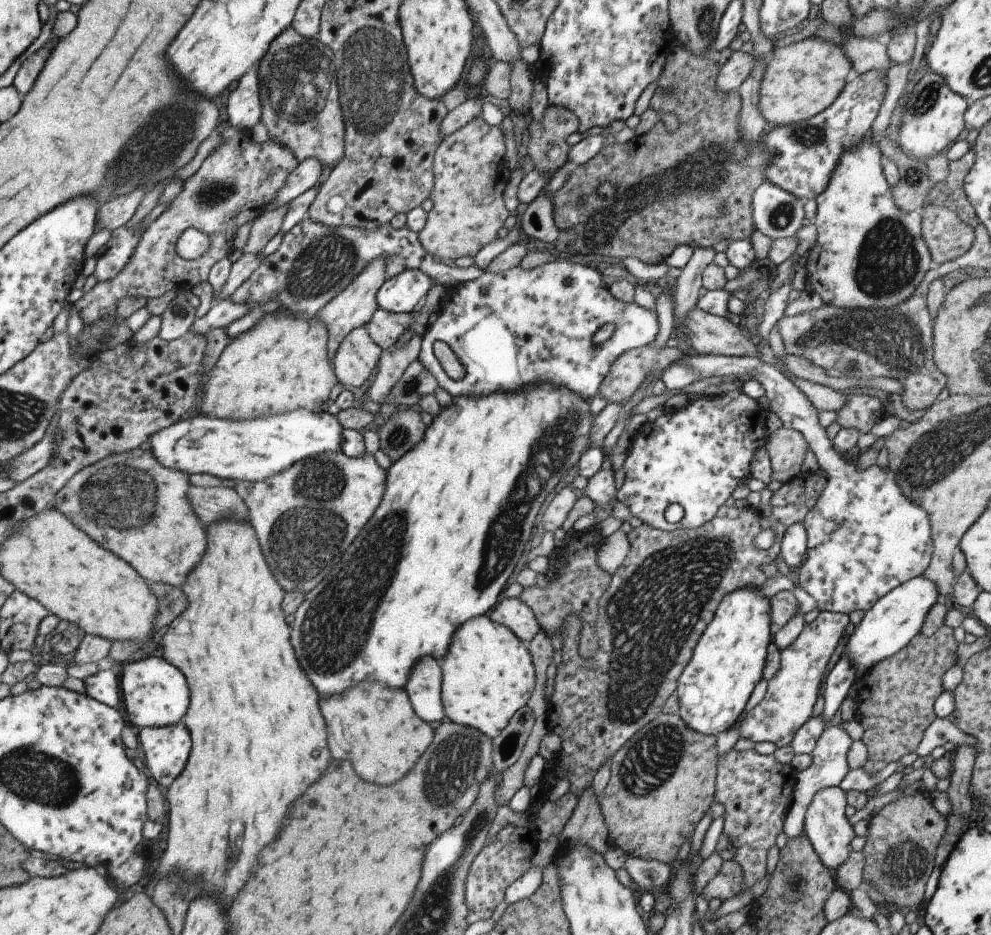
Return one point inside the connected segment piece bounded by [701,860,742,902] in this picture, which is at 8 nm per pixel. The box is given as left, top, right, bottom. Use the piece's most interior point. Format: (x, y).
(726, 883)

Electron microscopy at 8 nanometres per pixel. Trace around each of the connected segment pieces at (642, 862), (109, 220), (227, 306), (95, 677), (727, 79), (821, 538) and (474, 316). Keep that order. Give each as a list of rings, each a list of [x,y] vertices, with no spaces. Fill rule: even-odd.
[[[627,856],[623,869],[625,869],[632,882],[640,886],[642,892],[661,888],[663,884],[668,884],[673,869],[669,864],[657,859],[642,859],[634,856]]]
[[[140,187],[135,189],[135,192],[114,198],[108,203],[100,205],[97,209],[97,224],[93,234],[99,232],[99,230],[114,231],[125,226],[133,218],[133,214],[137,212],[139,204],[143,202],[145,193],[147,193],[146,189]]]
[[[229,298],[223,299],[218,303],[212,304],[205,315],[196,319],[191,332],[207,334],[213,328],[227,329],[249,312],[250,306],[247,303],[235,302]]]
[[[114,667],[108,671],[98,671],[83,680],[85,681],[86,694],[89,697],[113,708],[121,706],[122,686],[119,668]]]
[[[733,51],[728,60],[720,66],[714,82],[716,91],[737,91],[755,66],[756,60],[751,53]]]
[[[690,352],[685,353],[682,359],[665,367],[664,371],[660,372],[659,378],[665,390],[679,390],[701,378],[724,374],[747,374],[747,372],[753,374],[753,379],[758,380],[763,387],[767,398],[767,410],[773,412],[781,420],[783,427],[796,430],[803,435],[808,449],[816,458],[818,468],[823,469],[823,472],[827,474],[821,498],[815,501],[804,516],[806,553],[797,570],[797,586],[813,597],[819,611],[847,614],[853,610],[866,611],[892,588],[910,578],[922,575],[932,555],[930,520],[925,510],[904,495],[894,479],[894,472],[891,472],[887,465],[881,467],[874,464],[862,471],[856,471],[857,452],[851,456],[842,456],[833,448],[832,440],[825,435],[825,429],[817,421],[818,411],[790,380],[781,375],[779,369],[774,368],[771,360],[759,358],[754,354],[726,357]]]
[[[570,260],[561,262],[552,261],[530,270],[523,270],[519,266],[496,273],[485,270],[477,278],[465,281],[459,286],[453,288],[445,288],[444,298],[439,307],[438,315],[420,338],[420,349],[417,359],[419,359],[419,362],[421,362],[421,364],[435,377],[439,388],[446,390],[451,397],[459,395],[470,397],[473,396],[473,394],[475,394],[475,396],[481,396],[481,394],[489,394],[491,390],[493,390],[493,392],[495,392],[495,390],[501,390],[501,392],[517,392],[517,388],[521,388],[521,386],[525,386],[525,384],[533,384],[533,382],[539,382],[539,380],[543,380],[543,382],[545,382],[545,380],[551,380],[554,385],[567,387],[570,391],[576,392],[584,399],[591,400],[593,396],[597,396],[598,386],[601,384],[603,377],[607,374],[608,368],[611,366],[611,363],[615,358],[626,350],[651,344],[651,341],[655,338],[655,334],[657,334],[655,312],[645,310],[634,302],[633,304],[629,303],[628,305],[624,305],[618,300],[615,300],[608,293],[608,290],[605,288],[605,282],[597,270],[582,266],[581,264],[574,264]],[[609,322],[615,325],[614,333],[612,333],[611,336],[601,344],[597,346],[593,345],[593,343],[591,343],[591,336],[593,336],[593,333],[600,326],[603,326],[603,324],[609,324]],[[433,342],[445,342],[445,344],[449,346],[463,367],[463,378],[460,380],[453,380],[445,375],[441,364],[433,355],[433,350],[431,349],[433,348]]]

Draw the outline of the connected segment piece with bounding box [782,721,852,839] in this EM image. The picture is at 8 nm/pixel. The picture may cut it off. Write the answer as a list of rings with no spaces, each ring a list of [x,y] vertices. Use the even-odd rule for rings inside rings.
[[[833,721],[821,731],[820,737],[815,741],[814,749],[810,752],[810,764],[796,772],[794,785],[792,788],[792,799],[785,818],[782,822],[782,830],[787,839],[800,835],[803,828],[804,814],[807,807],[811,804],[814,794],[827,787],[837,787],[841,779],[847,774],[847,761],[845,753],[847,752],[852,740],[845,734],[845,731]]]

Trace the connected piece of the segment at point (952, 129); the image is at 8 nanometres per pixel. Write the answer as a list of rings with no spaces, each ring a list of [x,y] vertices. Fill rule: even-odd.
[[[930,71],[913,86],[907,101],[901,101],[898,144],[907,155],[926,162],[926,159],[945,152],[948,147],[964,134],[964,112],[970,102],[964,96],[955,94],[942,76]]]

